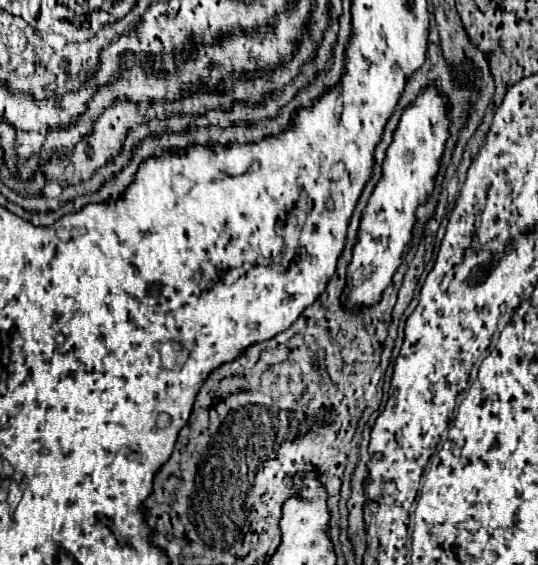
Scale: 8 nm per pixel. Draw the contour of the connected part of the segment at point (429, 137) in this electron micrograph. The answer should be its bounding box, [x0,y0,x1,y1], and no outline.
[346,87,446,307]

